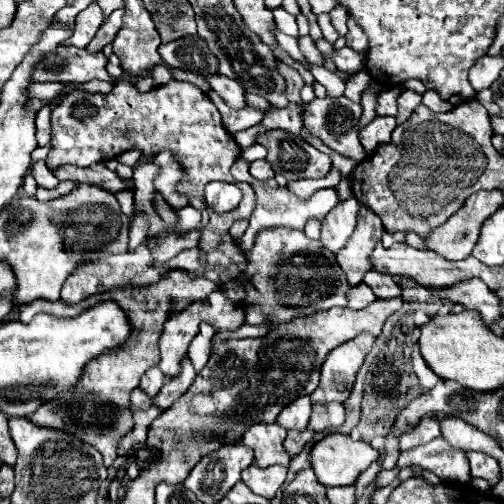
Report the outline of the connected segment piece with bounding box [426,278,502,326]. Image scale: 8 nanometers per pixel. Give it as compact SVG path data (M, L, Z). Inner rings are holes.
M478 278L472 280L462 280L452 286L436 288L436 286L426 286L436 298L448 300L452 304L462 304L466 310L476 310L480 312L482 320L492 326L498 318L502 318L502 306L500 298Z

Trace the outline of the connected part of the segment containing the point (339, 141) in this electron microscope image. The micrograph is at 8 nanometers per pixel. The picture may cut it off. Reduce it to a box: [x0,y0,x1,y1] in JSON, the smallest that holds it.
[304,98,366,162]

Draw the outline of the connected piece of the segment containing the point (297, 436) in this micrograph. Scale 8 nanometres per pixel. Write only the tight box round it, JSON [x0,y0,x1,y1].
[284,428,314,458]

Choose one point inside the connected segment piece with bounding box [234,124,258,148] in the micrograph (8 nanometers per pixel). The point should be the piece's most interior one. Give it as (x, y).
(246, 137)

